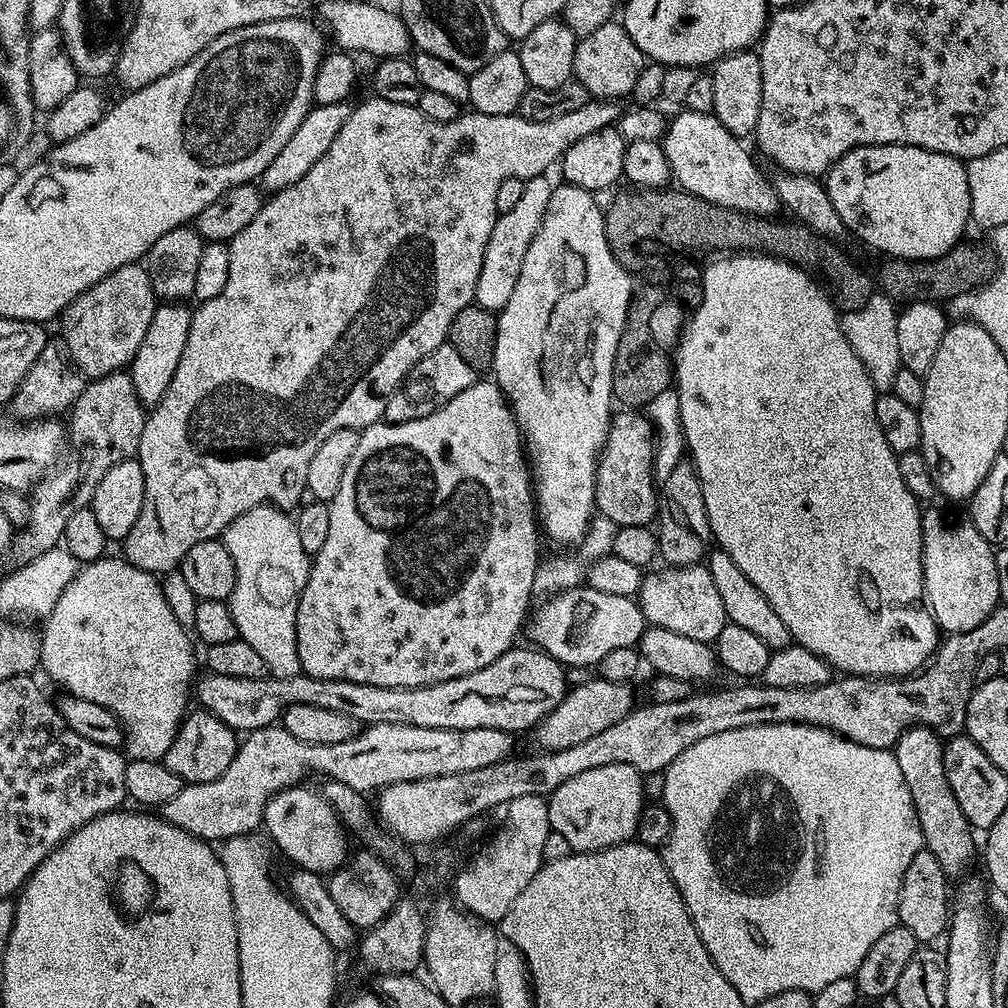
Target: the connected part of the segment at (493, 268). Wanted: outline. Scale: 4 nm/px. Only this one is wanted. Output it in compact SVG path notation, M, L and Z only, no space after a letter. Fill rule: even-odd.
M545 174L525 180L520 201L511 210L499 213L494 230L490 230L490 242L486 244L486 254L482 258L482 274L478 274L475 298L475 303L487 312L499 313L506 302L510 302L514 286L518 286L518 274L522 274L526 250L530 250L530 242L534 242L534 234L538 234L542 218L546 218L546 206L550 206L550 194L554 187L554 180L550 177Z

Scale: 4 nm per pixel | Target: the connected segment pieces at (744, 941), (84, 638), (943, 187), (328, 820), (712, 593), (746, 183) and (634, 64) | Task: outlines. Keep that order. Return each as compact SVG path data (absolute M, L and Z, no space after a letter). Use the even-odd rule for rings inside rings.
M763 724L746 726L738 730L726 730L702 742L694 742L663 773L664 800L662 807L672 820L668 840L662 845L664 865L674 878L686 902L686 910L702 938L702 946L710 954L714 966L722 970L726 982L738 990L738 994L749 1006L755 1006L772 995L786 990L800 990L815 994L822 986L838 978L855 977L862 958L866 958L870 946L886 934L886 930L897 927L898 902L902 878L906 866L910 866L914 854L924 848L922 826L914 810L914 798L910 798L910 786L902 778L895 751L886 748L871 748L858 742L850 742L829 728L815 728L813 724Z
M123 558L108 559L83 565L70 586L62 590L62 598L54 602L54 610L43 621L44 632L42 628L39 633L39 667L50 679L65 684L71 695L98 702L119 718L126 737L122 748L128 760L163 761L190 708L190 689L197 675L197 645L189 629L174 618L160 589L161 581L153 573Z
M871 144L865 148L856 148L840 159L826 173L826 187L830 194L830 202L834 202L834 210L838 210L838 218L842 218L845 229L853 232L864 244L885 252L885 257L898 260L933 260L942 254L949 252L952 247L961 243L964 227L969 227L972 215L972 199L970 198L970 186L968 185L968 169L965 161L957 160L954 156L947 156L941 152L931 152L918 146L906 146L905 144Z
M304 787L275 792L264 811L262 828L267 839L278 849L279 855L281 852L286 859L293 860L293 865L311 872L331 874L344 867L350 856L348 840L344 837L346 828L319 791L311 792Z
M698 563L690 568L664 566L661 569L661 572L649 571L640 584L638 603L645 621L657 628L674 630L674 634L686 634L686 638L698 638L703 644L715 642L718 634L722 634L726 617L708 567Z
M687 110L677 112L680 113L668 120L668 128L664 132L662 141L662 147L672 171L671 179L677 180L680 183L677 185L683 191L719 208L738 210L751 216L775 217L779 213L776 211L781 211L782 208L776 193L776 185L771 179L767 180L763 170L752 161L751 154L744 149L745 141L741 137L730 134L730 130L726 130L726 126L722 126L722 122L718 122L718 118L711 112L689 112Z
M609 22L606 26L598 26L594 34L586 34L577 39L572 75L575 83L586 86L589 97L619 101L620 96L631 97L634 81L638 74L642 74L645 63L642 50L634 46L634 38L626 34L623 23Z

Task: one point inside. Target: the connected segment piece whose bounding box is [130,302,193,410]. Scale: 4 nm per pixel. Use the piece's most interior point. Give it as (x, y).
(151, 369)

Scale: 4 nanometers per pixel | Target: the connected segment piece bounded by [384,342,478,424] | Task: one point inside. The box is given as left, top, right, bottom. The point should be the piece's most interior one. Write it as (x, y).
(443, 374)

